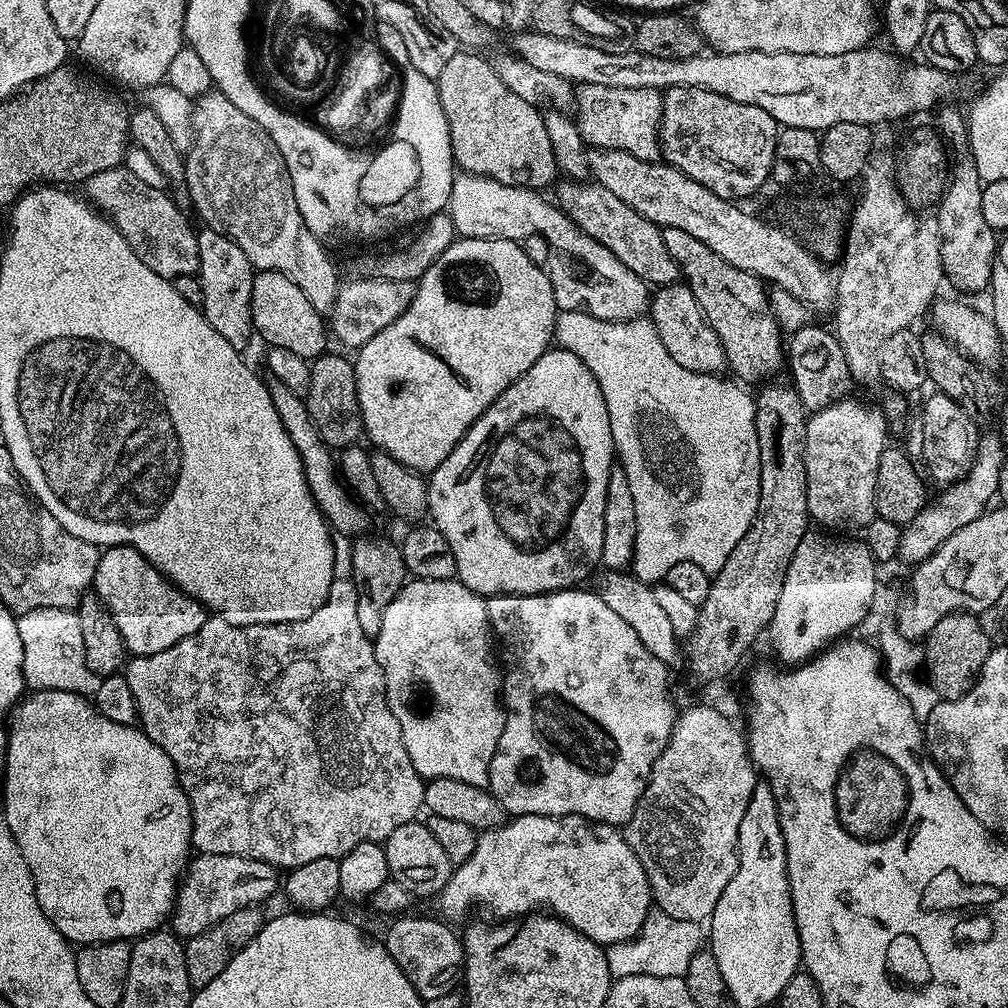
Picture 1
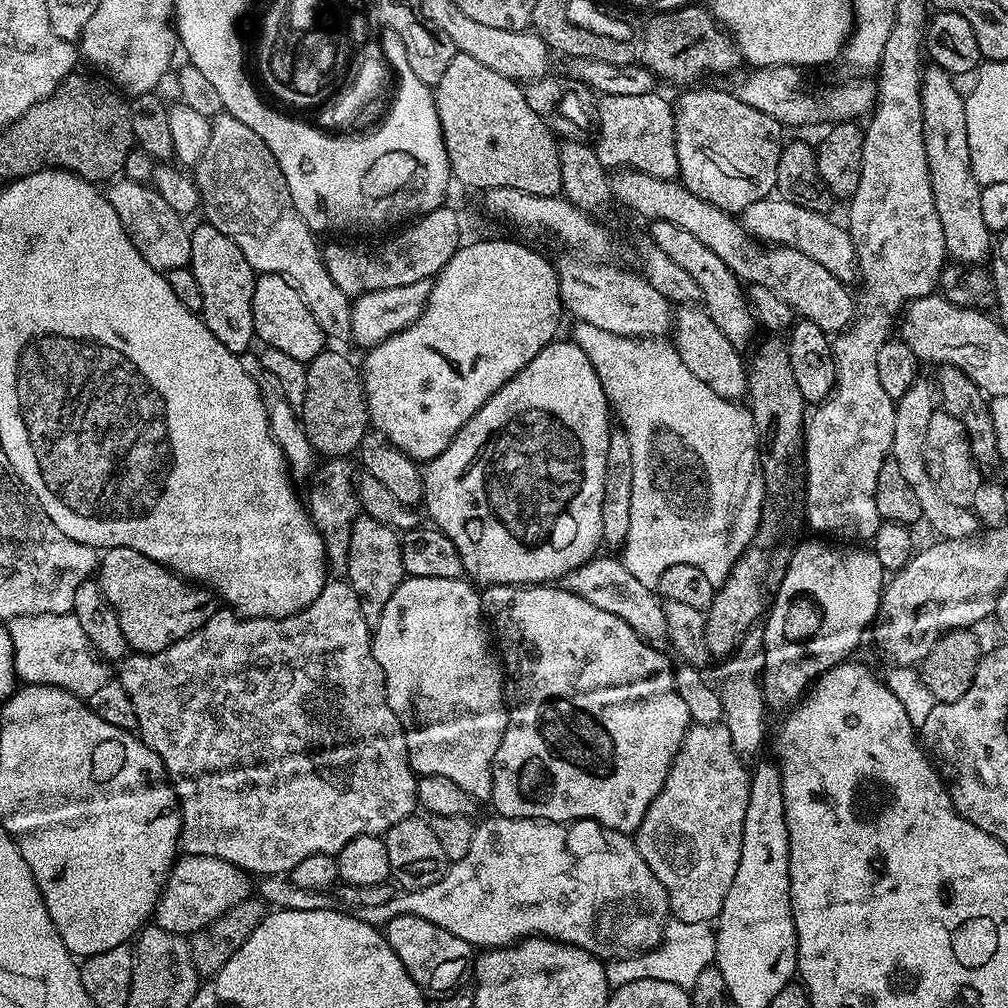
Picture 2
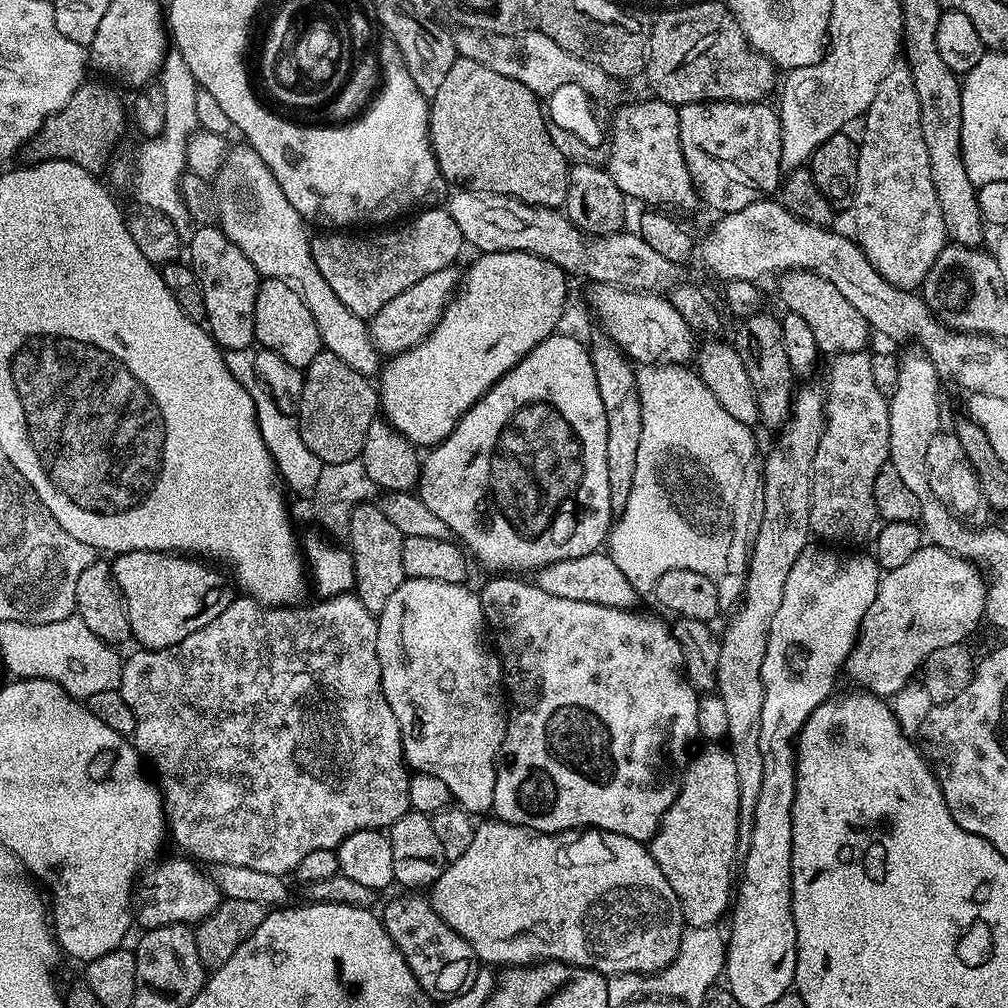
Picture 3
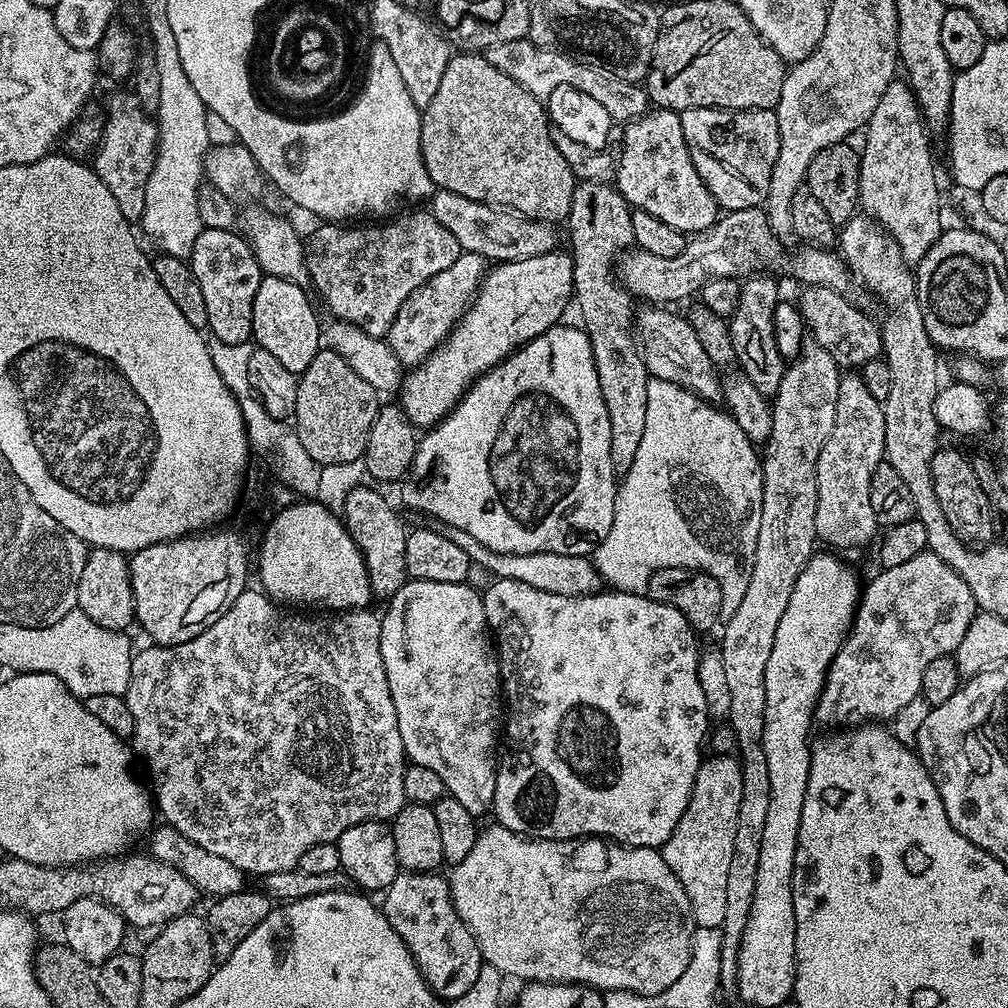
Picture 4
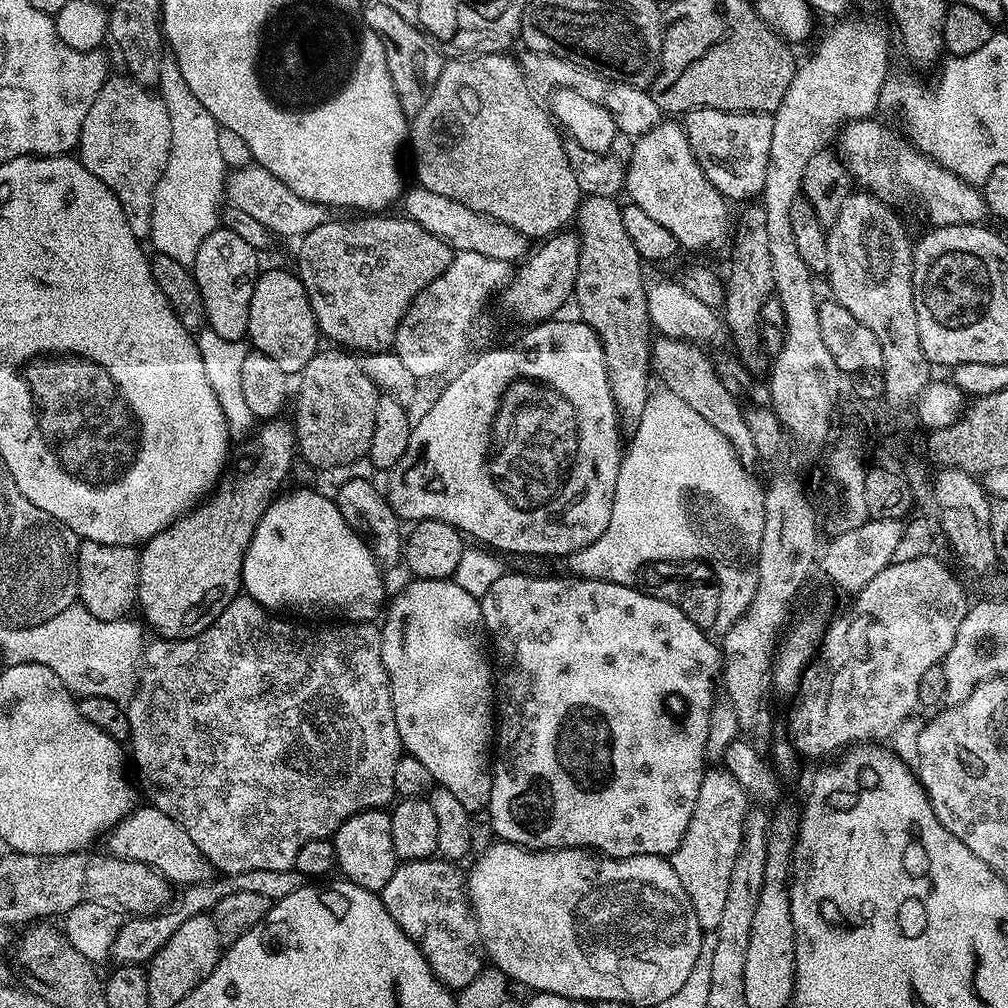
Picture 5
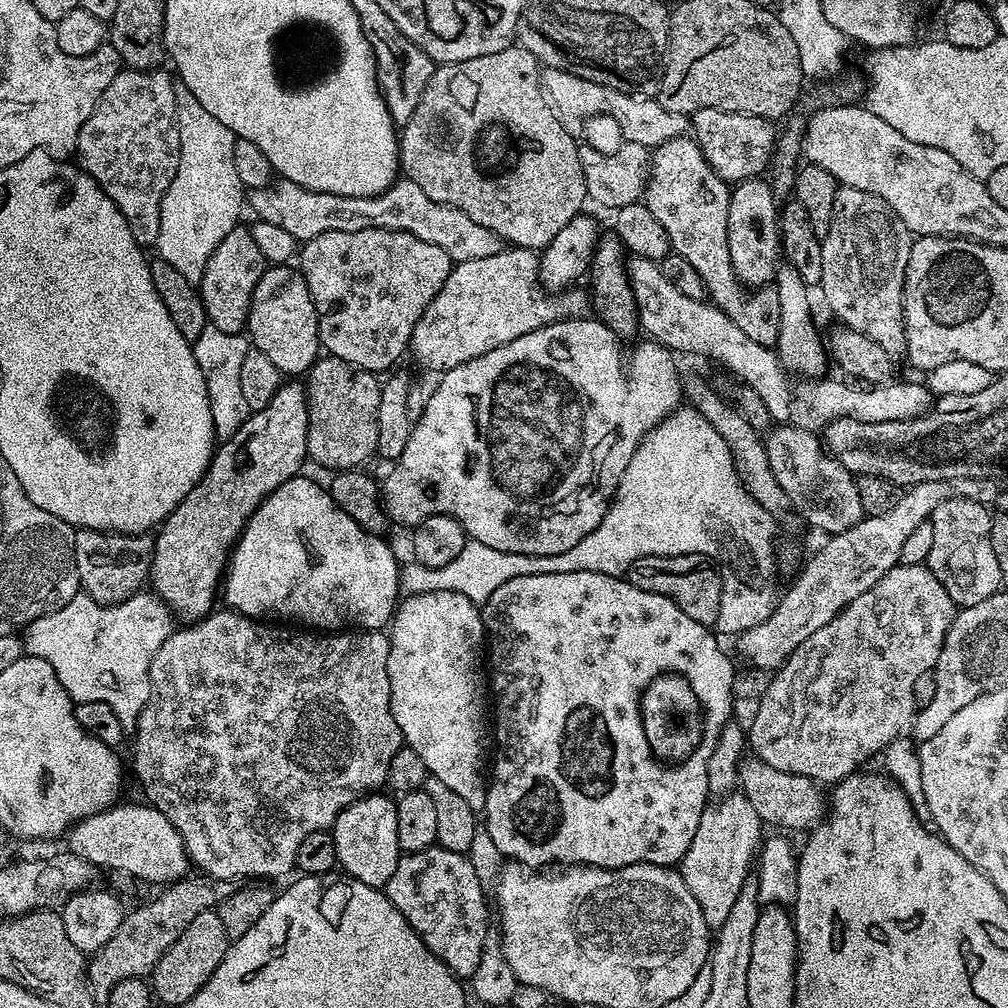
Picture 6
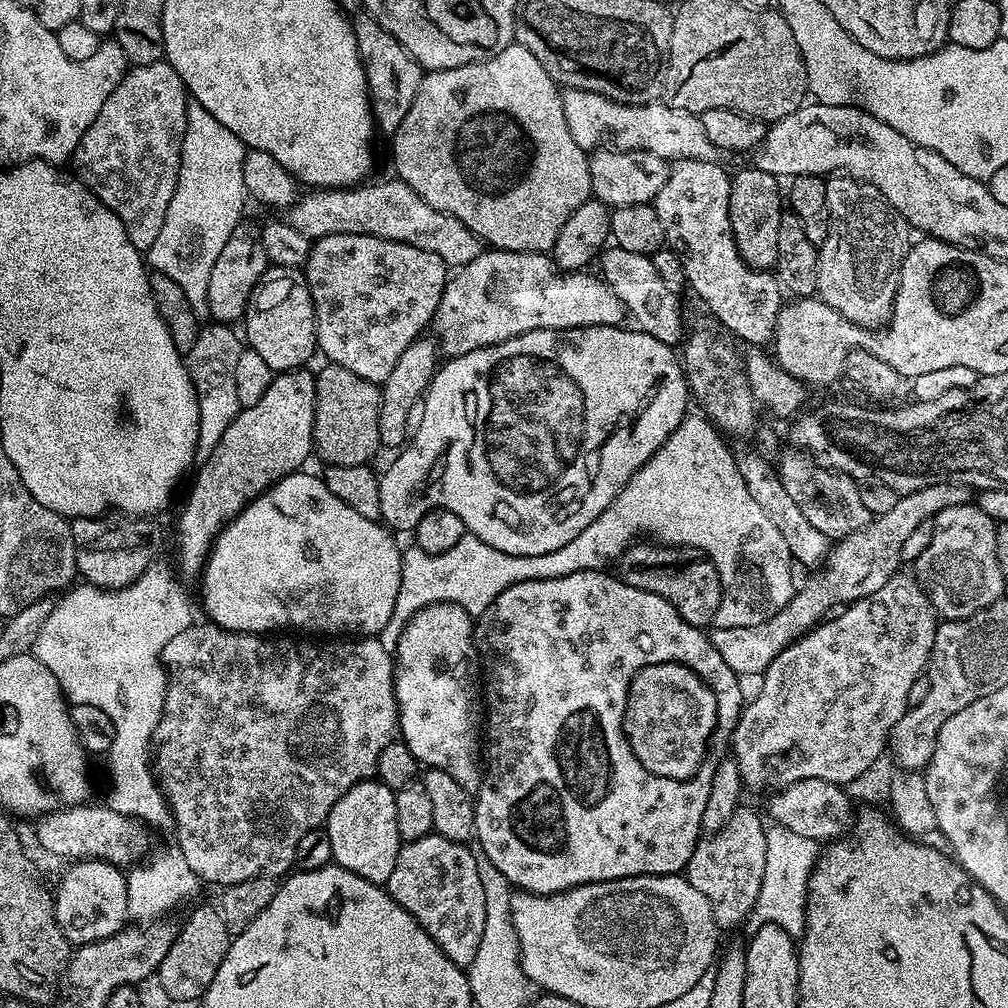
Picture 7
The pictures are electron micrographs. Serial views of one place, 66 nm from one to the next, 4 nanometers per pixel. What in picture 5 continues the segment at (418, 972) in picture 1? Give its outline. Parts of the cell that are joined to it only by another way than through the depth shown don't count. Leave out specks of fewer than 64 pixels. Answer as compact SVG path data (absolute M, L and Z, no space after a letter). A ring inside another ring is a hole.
M443 858L405 860L397 863L390 882L378 894L390 910L390 918L422 950L430 970L450 990L470 986L486 964L480 931L468 902L466 876L456 868L453 861Z

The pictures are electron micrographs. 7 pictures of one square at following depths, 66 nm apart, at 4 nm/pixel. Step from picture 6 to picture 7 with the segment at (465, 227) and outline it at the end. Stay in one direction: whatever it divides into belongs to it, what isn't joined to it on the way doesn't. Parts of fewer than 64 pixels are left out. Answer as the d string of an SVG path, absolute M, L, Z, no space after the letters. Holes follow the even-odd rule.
M398 178L384 180L381 184L361 183L347 188L329 188L327 190L308 190L286 212L286 223L294 226L298 234L306 234L309 241L315 242L330 234L366 234L387 240L406 242L418 246L418 250L430 250L438 254L449 269L465 268L482 251L482 242L458 218L434 210L406 182Z

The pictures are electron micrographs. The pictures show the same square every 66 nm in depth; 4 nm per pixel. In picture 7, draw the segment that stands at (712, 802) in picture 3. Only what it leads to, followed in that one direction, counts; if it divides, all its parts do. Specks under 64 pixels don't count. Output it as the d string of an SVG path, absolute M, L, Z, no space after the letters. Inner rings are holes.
M747 806L737 808L722 830L705 835L696 843L694 854L686 869L690 886L712 904L717 929L736 928L752 916L752 907L758 902L762 878L766 874L766 824Z

